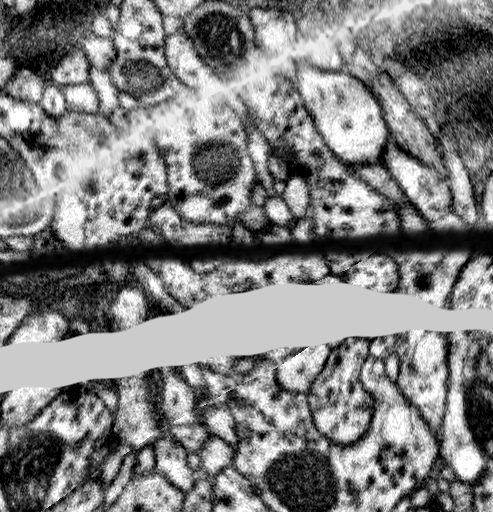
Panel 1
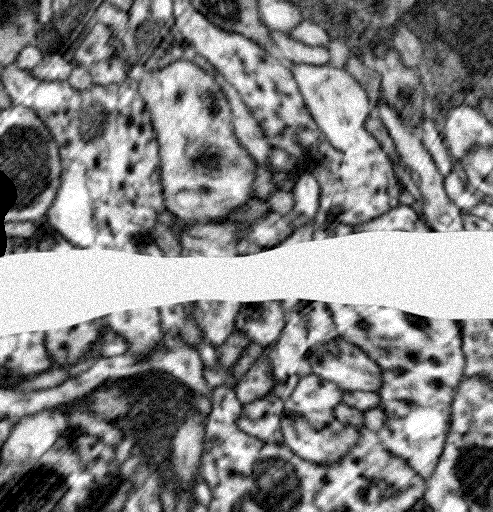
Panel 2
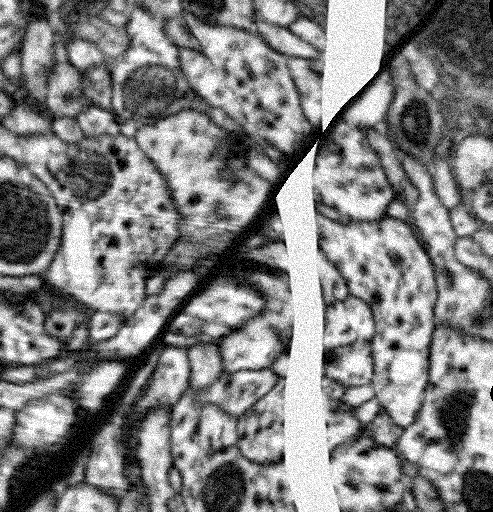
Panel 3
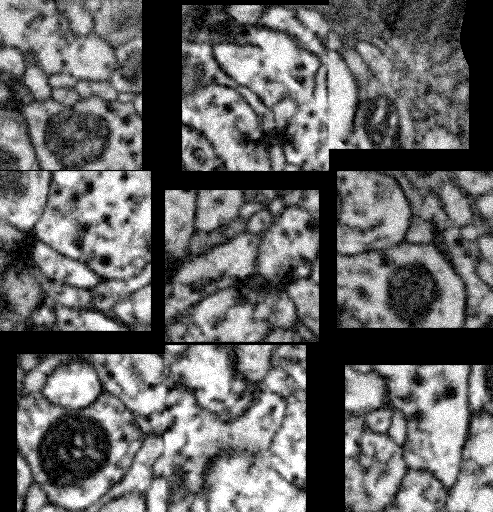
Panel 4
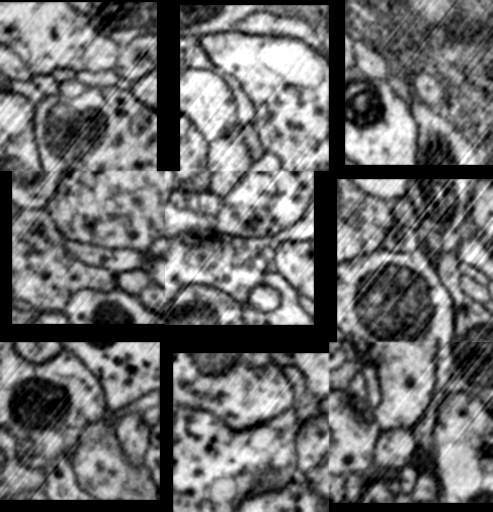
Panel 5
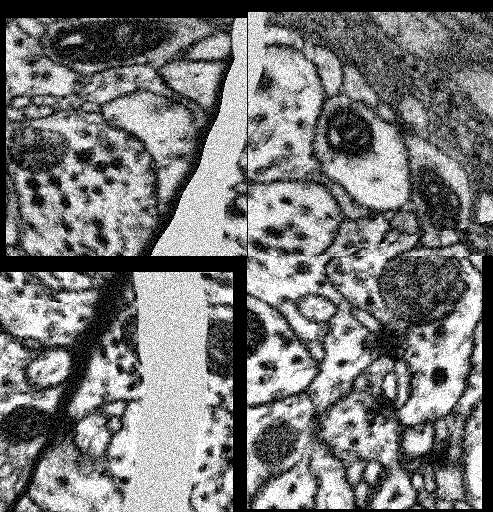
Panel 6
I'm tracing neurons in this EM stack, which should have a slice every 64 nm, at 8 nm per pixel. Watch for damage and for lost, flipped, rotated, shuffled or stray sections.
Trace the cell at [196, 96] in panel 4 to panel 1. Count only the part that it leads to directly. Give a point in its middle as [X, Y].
[211, 174]

